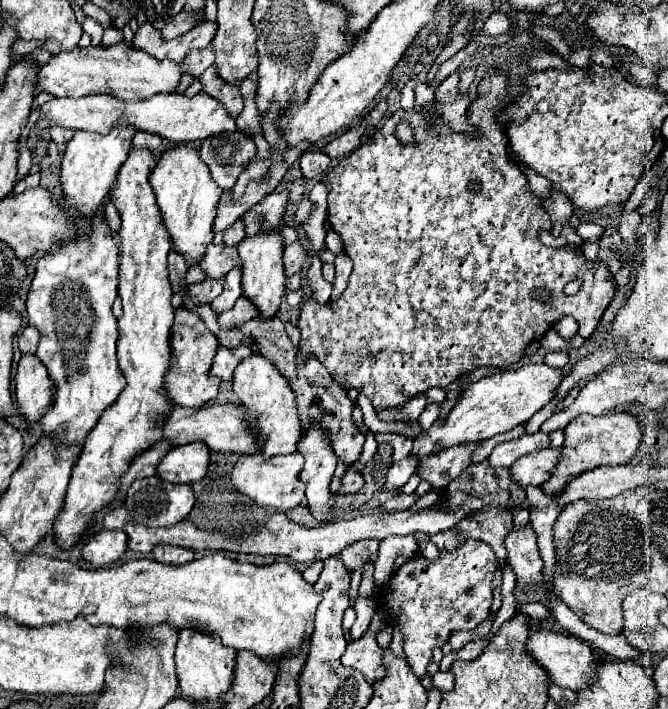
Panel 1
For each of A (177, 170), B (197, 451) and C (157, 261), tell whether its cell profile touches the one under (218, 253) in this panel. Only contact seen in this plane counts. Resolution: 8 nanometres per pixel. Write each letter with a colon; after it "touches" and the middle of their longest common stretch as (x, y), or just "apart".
A: touches (205, 251)
B: apart
C: apart

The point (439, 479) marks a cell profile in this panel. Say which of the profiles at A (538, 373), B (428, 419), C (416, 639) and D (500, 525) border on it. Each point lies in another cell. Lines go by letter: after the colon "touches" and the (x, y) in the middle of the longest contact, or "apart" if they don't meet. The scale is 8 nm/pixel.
A: touches (461, 443)
B: apart
C: apart
D: touches (457, 476)

